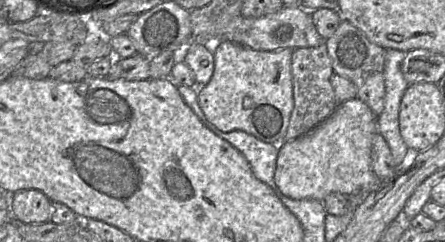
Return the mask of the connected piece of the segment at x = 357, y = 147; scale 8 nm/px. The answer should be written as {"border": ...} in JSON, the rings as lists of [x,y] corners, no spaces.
{"border":[[[357,97],[339,103],[334,112],[306,134],[279,143],[274,181],[280,192],[295,200],[315,199],[323,201],[327,195],[338,192],[346,196],[365,195],[382,184],[372,169],[372,143],[378,132],[377,116],[367,104]]]}

